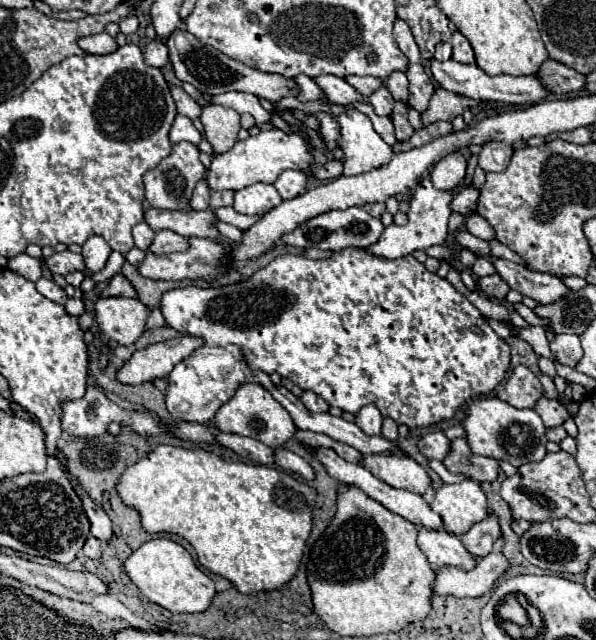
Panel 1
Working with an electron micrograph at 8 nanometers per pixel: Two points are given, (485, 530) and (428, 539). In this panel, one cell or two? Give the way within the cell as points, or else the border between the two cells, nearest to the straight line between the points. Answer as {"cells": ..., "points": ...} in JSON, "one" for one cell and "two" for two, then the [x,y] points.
{"cells":"two","points":[[460,537],[461,542],[463,542],[463,544],[467,547],[467,550],[470,550],[471,554],[478,556],[480,559]]}

